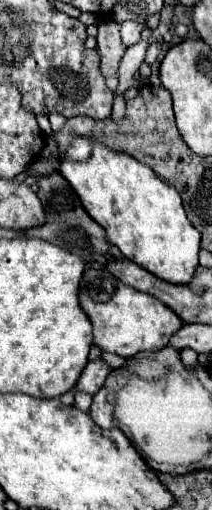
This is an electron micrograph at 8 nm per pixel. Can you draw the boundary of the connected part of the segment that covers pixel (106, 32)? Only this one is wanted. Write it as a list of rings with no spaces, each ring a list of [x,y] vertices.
[[[113,20],[101,22],[99,24],[99,34],[97,34],[97,52],[101,58],[101,72],[105,78],[115,76],[119,70],[119,62],[127,50],[127,46],[123,46],[121,36],[119,36],[119,24]]]

